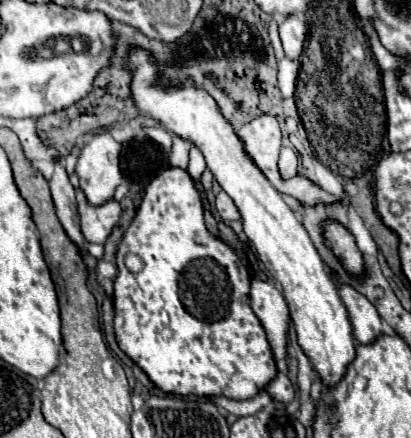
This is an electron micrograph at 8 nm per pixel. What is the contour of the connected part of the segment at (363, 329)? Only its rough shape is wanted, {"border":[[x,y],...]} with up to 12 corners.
{"border":[[336,284],[360,344],[382,334],[376,308],[350,284]]}

